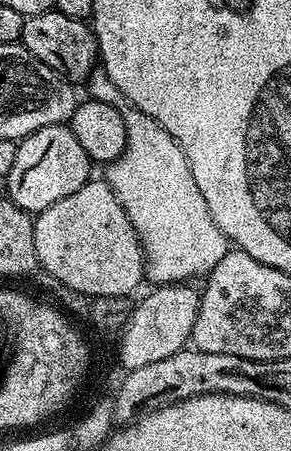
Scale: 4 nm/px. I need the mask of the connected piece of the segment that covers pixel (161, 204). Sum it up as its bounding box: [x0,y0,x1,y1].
[84,68,228,284]

